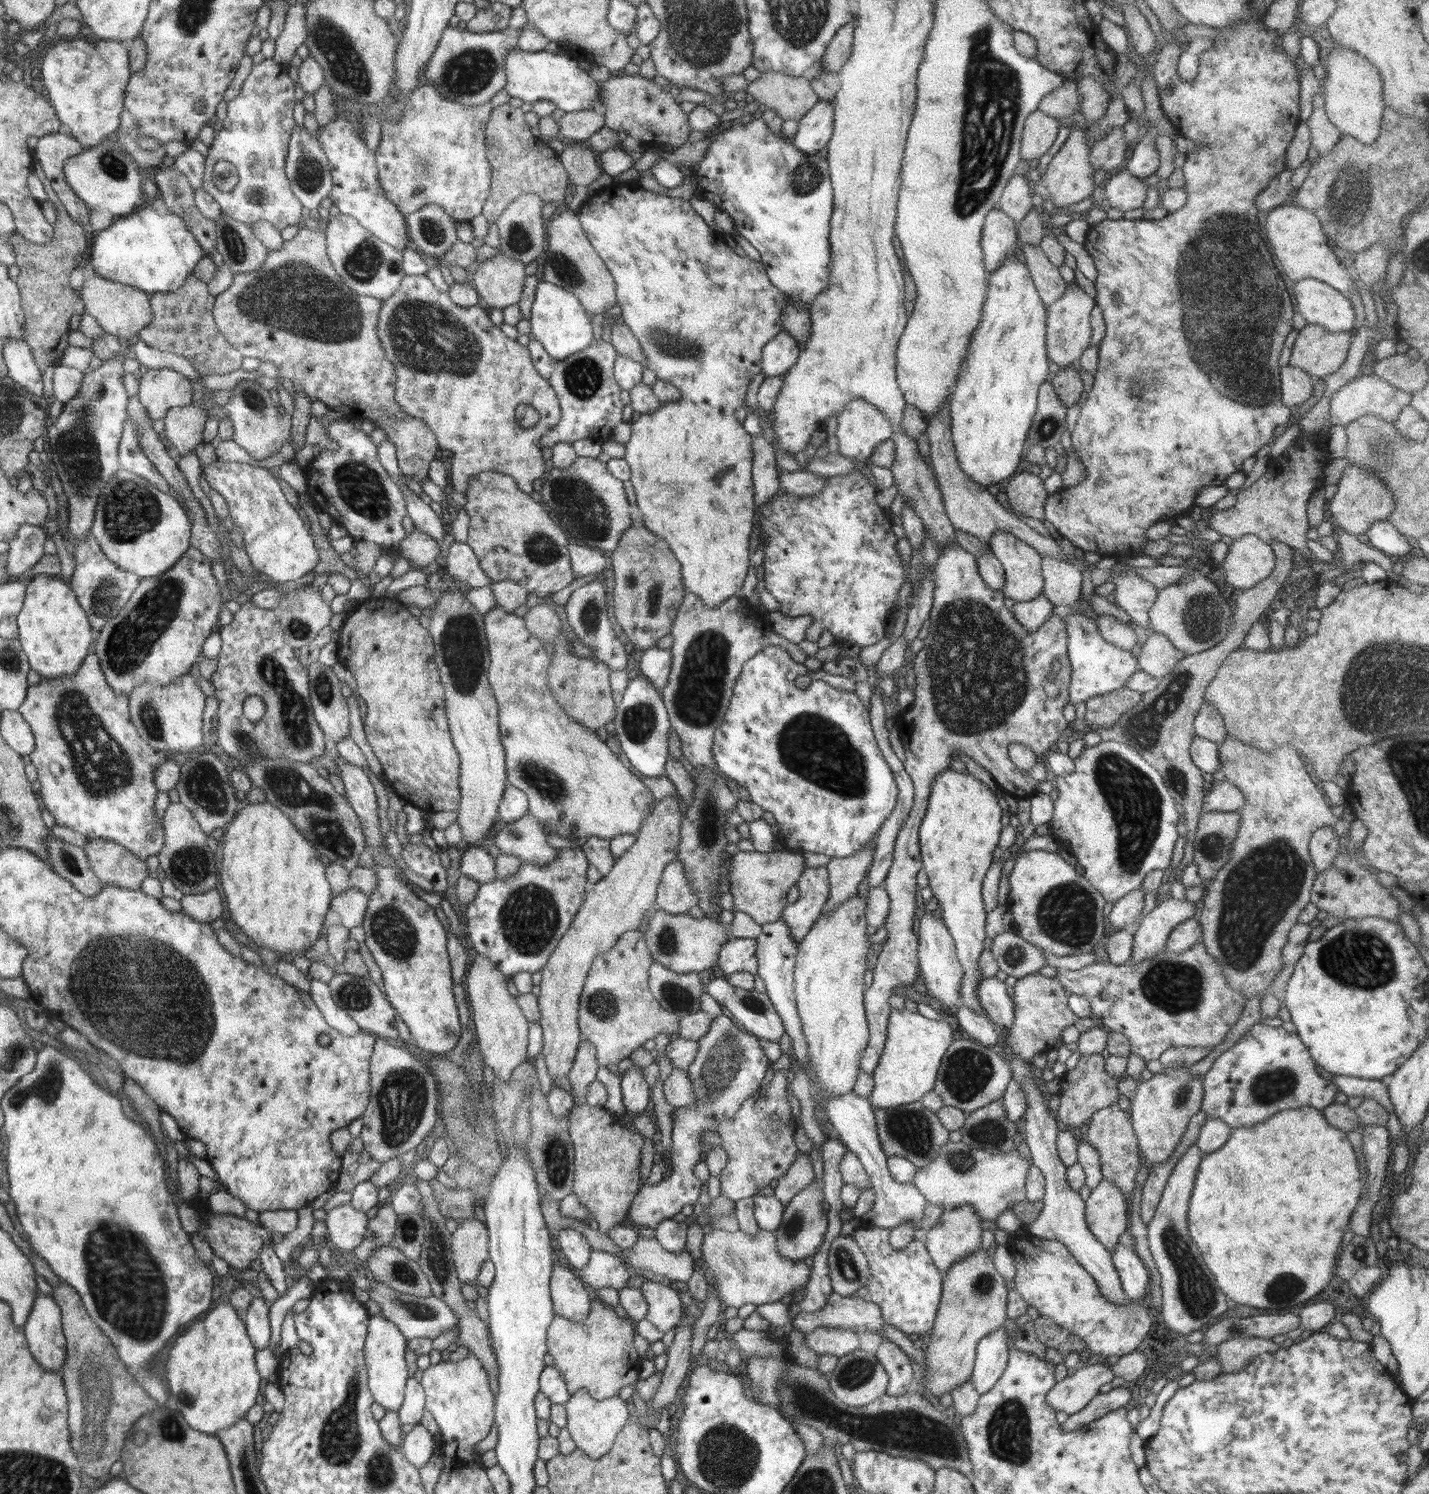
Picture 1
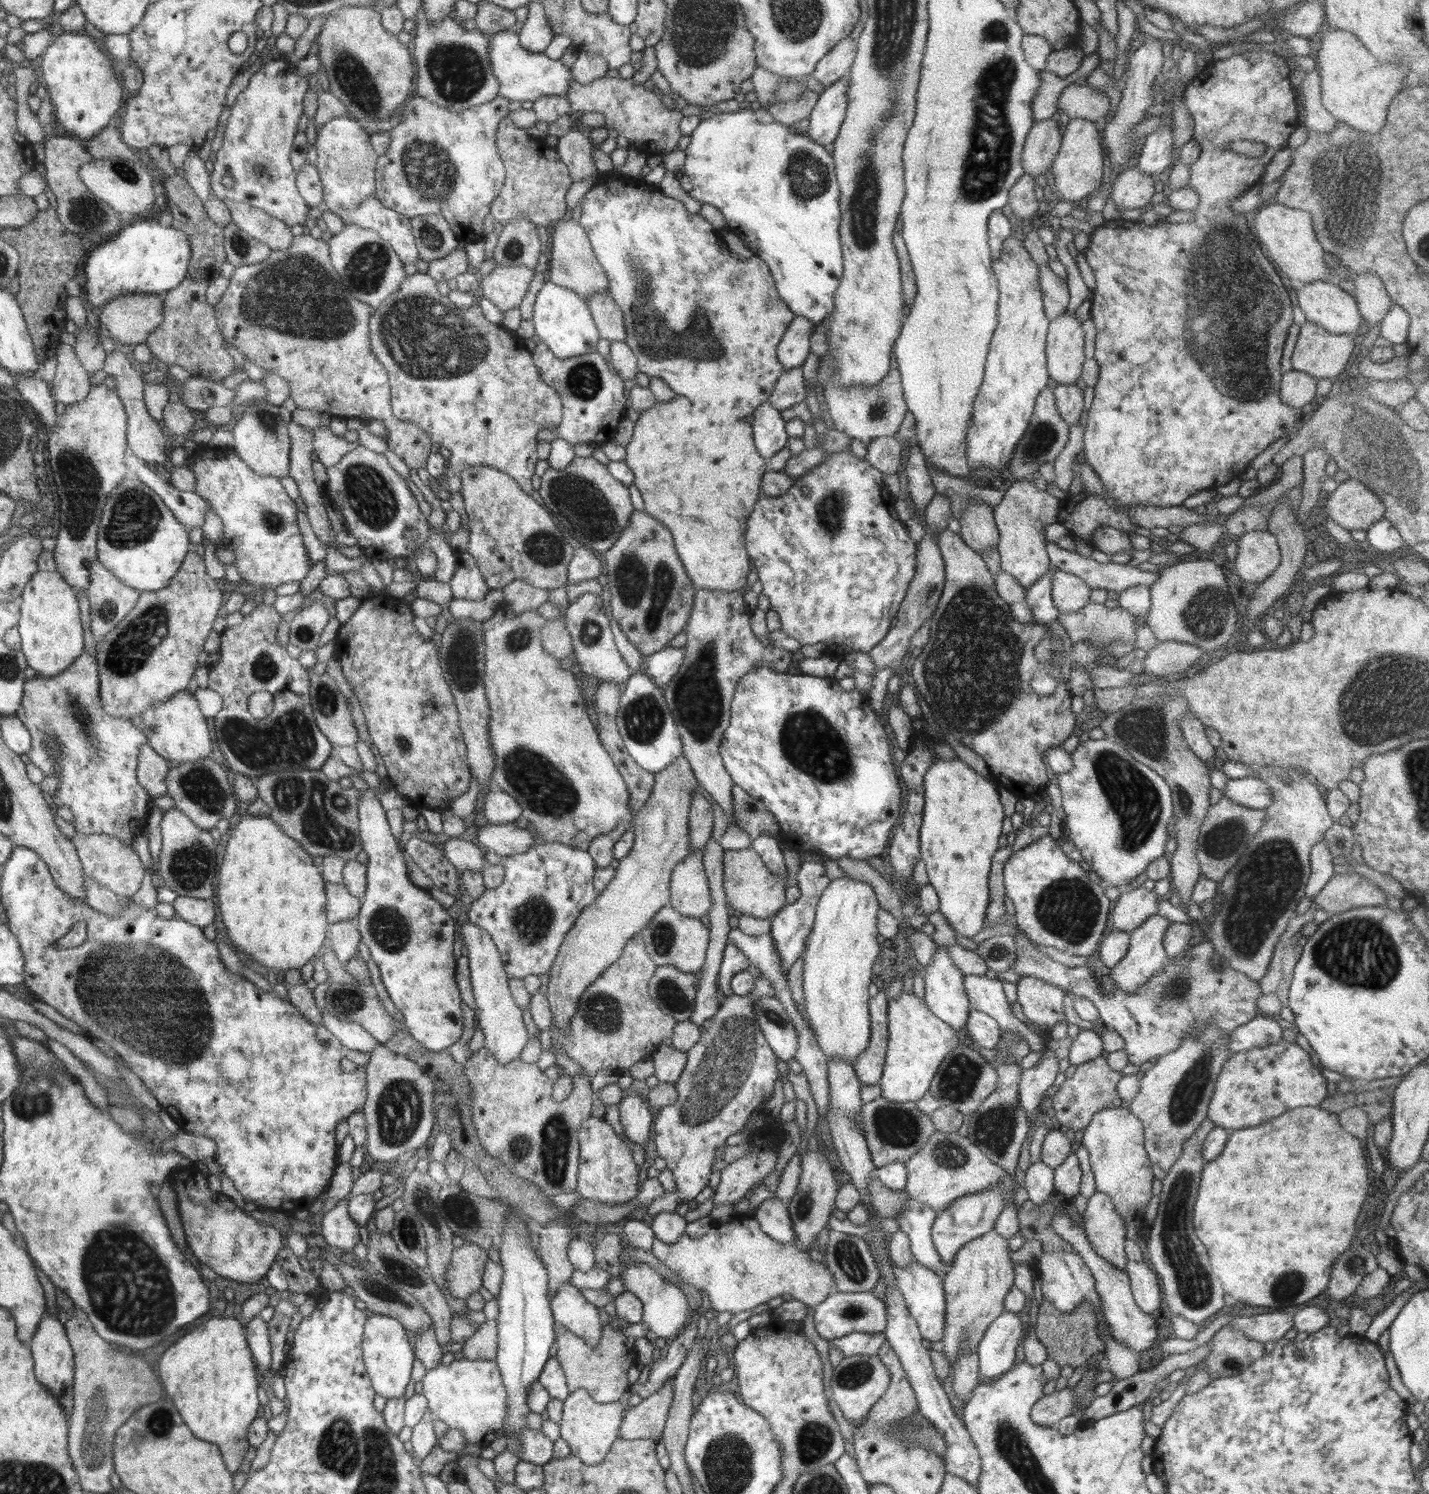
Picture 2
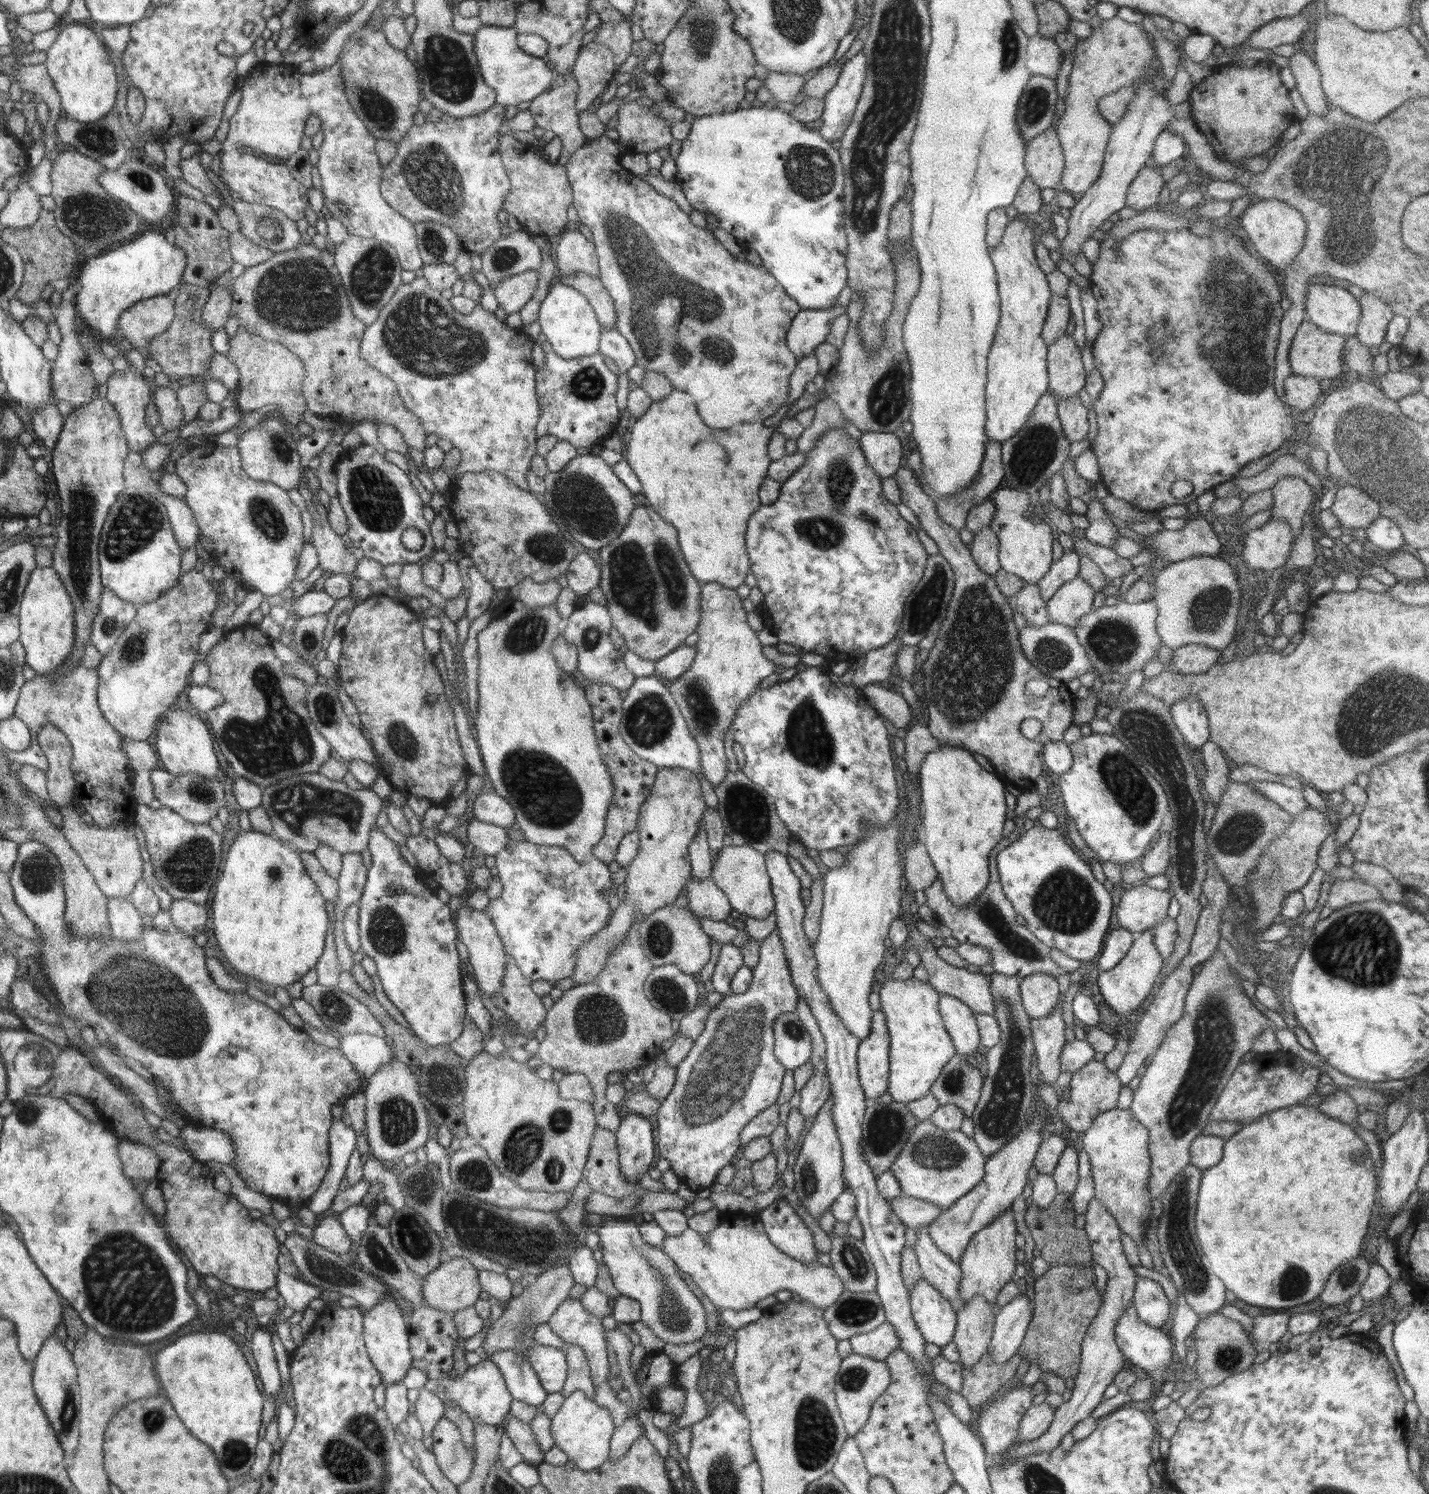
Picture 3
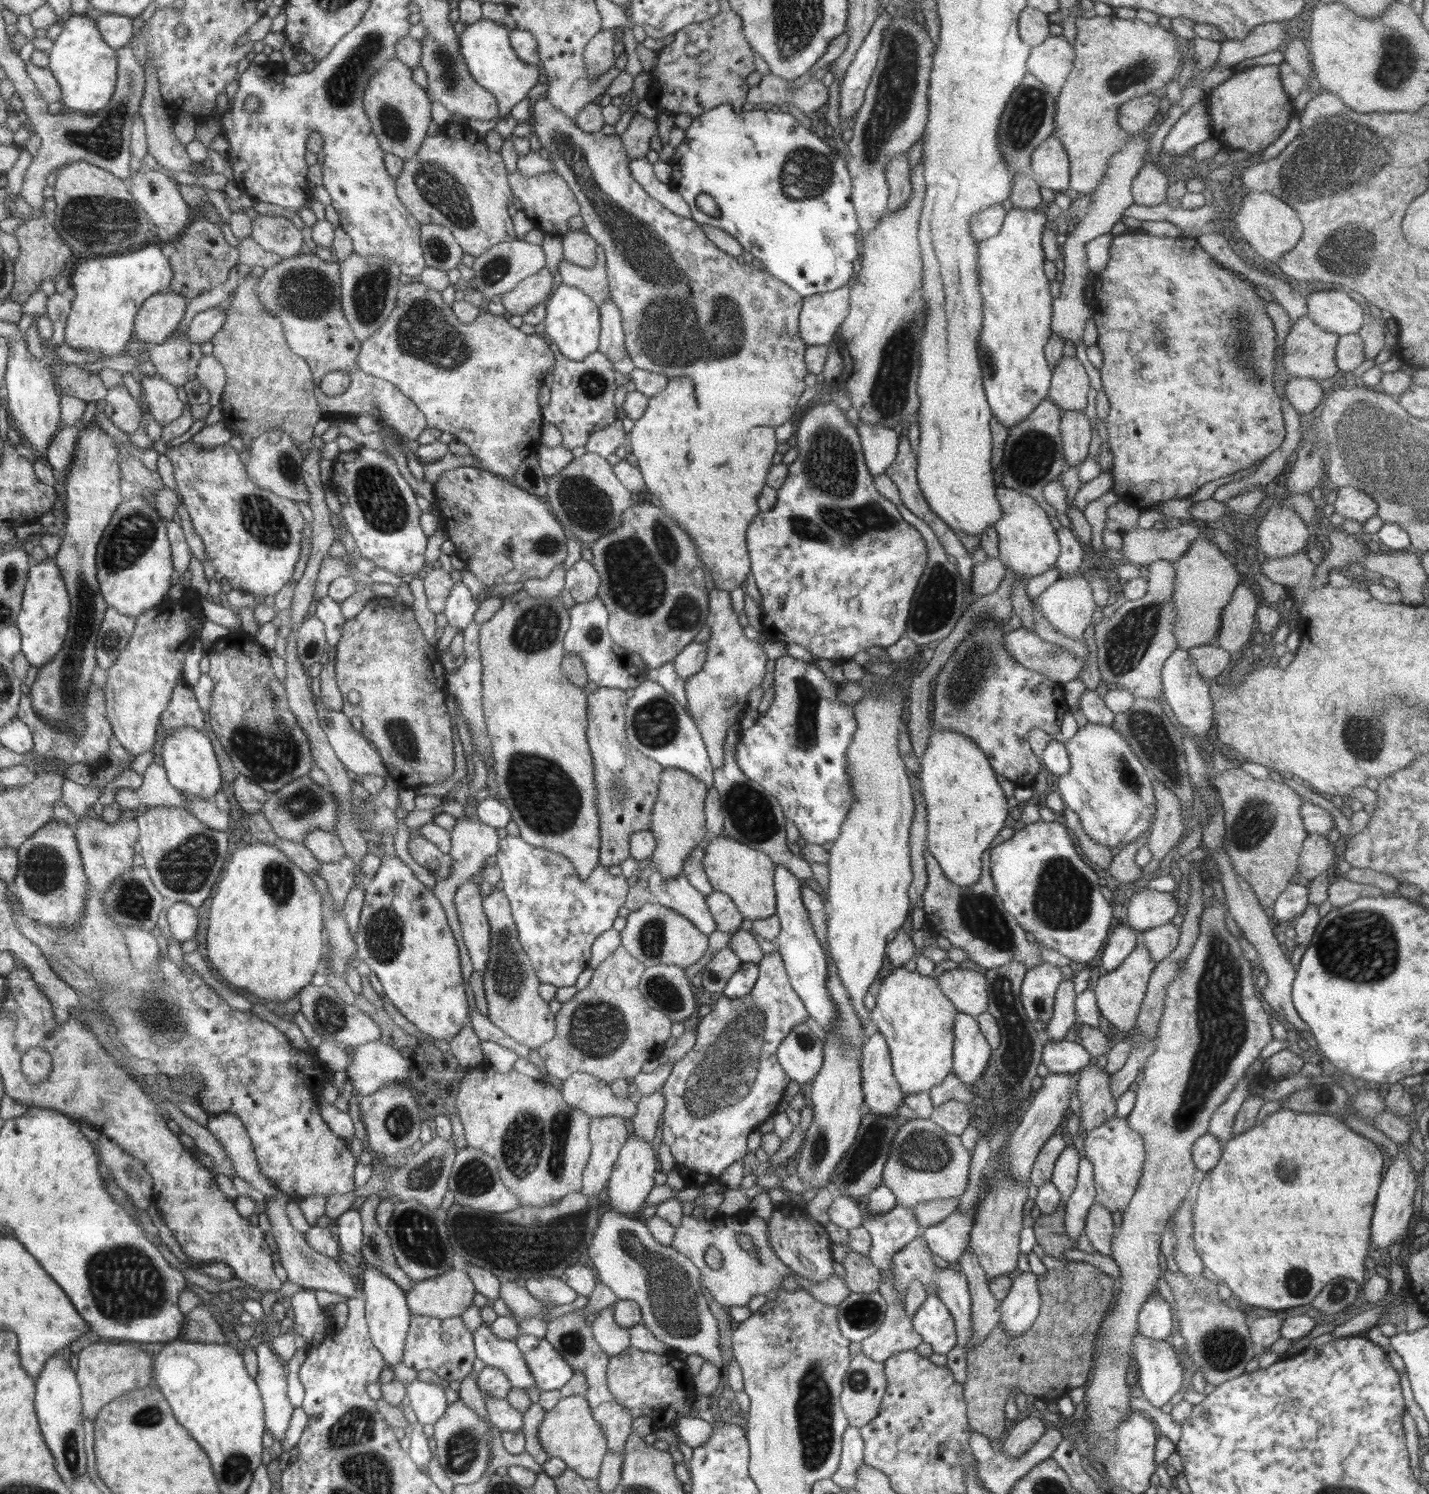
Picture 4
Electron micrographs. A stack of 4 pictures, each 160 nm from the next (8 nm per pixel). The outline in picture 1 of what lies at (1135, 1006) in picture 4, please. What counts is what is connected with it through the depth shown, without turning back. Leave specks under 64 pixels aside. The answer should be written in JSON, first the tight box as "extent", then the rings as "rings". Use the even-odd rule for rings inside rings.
{"extent":[1129,897,1199,962],"rings":[[[1172,897],[1158,902],[1156,907],[1139,920],[1139,928],[1133,935],[1133,953],[1129,962],[1142,962],[1160,954],[1167,946],[1172,929],[1186,919],[1198,915],[1199,905],[1174,900]]]}

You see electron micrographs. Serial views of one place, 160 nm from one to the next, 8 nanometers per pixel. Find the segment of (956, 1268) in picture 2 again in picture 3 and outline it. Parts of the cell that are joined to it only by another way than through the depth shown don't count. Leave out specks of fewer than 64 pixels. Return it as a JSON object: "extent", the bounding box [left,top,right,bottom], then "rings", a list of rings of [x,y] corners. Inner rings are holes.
{"extent":[958,1208,1017,1311],"rings":[[[1010,1208],[997,1216],[986,1228],[982,1228],[972,1236],[960,1262],[958,1262],[962,1271],[959,1284],[962,1304],[969,1301],[973,1296],[980,1295],[995,1308],[995,1311],[998,1311],[997,1294],[1007,1282],[1012,1280],[1012,1276],[1015,1274],[1017,1264],[1016,1235],[1017,1227]]]}

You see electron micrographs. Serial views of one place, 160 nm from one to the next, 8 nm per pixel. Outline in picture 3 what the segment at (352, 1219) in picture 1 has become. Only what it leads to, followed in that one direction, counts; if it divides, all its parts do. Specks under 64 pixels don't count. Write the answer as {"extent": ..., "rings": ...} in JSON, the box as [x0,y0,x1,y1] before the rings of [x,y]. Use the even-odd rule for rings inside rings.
{"extent":[313,1215,351,1258],"rings":[[[322,1215],[319,1217],[314,1230],[313,1241],[337,1255],[349,1258],[351,1256],[350,1244],[342,1223],[332,1215]]]}

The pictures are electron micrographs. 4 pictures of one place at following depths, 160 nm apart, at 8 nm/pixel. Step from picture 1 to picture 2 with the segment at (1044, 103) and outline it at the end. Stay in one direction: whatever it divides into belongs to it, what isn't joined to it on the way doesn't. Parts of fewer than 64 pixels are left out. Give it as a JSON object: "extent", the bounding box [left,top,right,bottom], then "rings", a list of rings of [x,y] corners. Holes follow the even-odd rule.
{"extent":[1058,81,1110,124],"rings":[[[1075,81],[1061,92],[1058,109],[1065,112],[1070,119],[1082,118],[1103,124],[1110,112],[1110,101],[1107,95]]]}

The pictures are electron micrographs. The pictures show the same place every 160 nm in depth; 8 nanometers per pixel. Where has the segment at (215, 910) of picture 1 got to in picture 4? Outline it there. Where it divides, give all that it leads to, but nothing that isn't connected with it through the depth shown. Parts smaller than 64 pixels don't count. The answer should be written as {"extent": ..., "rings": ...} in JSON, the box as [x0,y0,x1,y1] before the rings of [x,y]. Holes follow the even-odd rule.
{"extent":[166,902,198,942],"rings":[[[187,902],[169,903],[166,911],[170,932],[181,942],[194,939],[198,928],[198,912]]]}

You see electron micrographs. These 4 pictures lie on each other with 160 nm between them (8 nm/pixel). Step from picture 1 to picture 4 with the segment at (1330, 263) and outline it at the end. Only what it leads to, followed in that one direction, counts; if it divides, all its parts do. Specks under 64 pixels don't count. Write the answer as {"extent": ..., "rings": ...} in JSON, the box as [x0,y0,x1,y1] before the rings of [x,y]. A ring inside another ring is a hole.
{"extent":[1233,191,1303,262],"rings":[[[1246,191],[1240,199],[1240,210],[1235,212],[1233,217],[1236,231],[1239,231],[1244,240],[1247,240],[1262,258],[1276,262],[1298,244],[1303,233],[1303,224],[1298,213],[1286,202],[1268,192]]]}

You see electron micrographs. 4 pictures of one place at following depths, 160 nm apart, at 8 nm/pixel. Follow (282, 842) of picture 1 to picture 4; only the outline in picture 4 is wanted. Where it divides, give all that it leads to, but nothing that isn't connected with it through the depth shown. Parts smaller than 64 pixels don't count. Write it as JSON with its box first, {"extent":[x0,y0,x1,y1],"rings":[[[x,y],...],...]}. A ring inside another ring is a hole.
{"extent":[206,841,326,1001],"rings":[[[252,841],[250,844],[242,844],[231,855],[228,865],[225,867],[224,878],[218,883],[218,894],[212,898],[208,920],[208,932],[206,934],[206,950],[208,950],[208,964],[215,968],[215,974],[228,983],[238,988],[244,988],[265,1001],[288,1000],[297,994],[301,988],[311,983],[312,975],[320,969],[326,944],[324,941],[324,921],[322,910],[322,896],[320,883],[308,876],[301,868],[298,868],[283,852],[280,852],[275,845],[262,844]]]}

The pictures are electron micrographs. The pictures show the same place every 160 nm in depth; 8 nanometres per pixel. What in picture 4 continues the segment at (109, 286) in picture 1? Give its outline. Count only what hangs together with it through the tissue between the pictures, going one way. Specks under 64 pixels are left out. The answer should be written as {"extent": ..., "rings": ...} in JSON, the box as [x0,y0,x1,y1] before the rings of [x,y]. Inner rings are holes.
{"extent":[135,291,187,344],"rings":[[[171,291],[147,298],[135,316],[135,344],[162,344],[180,326],[187,304],[186,298]]]}

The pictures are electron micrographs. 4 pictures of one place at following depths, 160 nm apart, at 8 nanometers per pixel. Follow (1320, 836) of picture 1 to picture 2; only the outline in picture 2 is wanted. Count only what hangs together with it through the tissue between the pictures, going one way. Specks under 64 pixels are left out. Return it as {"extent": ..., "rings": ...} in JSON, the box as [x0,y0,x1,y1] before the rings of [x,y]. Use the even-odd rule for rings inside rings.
{"extent":[1306,840,1335,900],"rings":[[[1319,840],[1312,846],[1310,858],[1311,873],[1306,885],[1306,897],[1312,900],[1312,897],[1318,895],[1324,885],[1335,875],[1335,860],[1325,840]]]}

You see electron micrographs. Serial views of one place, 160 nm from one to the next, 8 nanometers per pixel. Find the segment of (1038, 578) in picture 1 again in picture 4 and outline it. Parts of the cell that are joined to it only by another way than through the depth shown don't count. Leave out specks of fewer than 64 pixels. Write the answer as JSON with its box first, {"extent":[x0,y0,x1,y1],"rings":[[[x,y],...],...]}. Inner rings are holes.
{"extent":[994,483,1060,576],"rings":[[[999,483],[996,492],[1002,509],[1002,518],[994,524],[998,532],[999,559],[1006,568],[1021,576],[1044,574],[1056,564],[1060,550],[1057,531],[1048,519],[1048,508],[1026,493]]]}

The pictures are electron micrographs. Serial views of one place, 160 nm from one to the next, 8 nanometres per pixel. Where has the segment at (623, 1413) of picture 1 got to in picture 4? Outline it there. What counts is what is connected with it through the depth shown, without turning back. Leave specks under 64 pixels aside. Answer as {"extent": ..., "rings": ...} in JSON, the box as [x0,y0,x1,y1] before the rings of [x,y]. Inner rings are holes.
{"extent":[538,1396,607,1478],"rings":[[[584,1396],[561,1397],[554,1408],[546,1411],[544,1420],[538,1427],[538,1440],[550,1457],[559,1457],[582,1478],[599,1477],[601,1464],[607,1453],[606,1437],[603,1428],[594,1420]]]}

